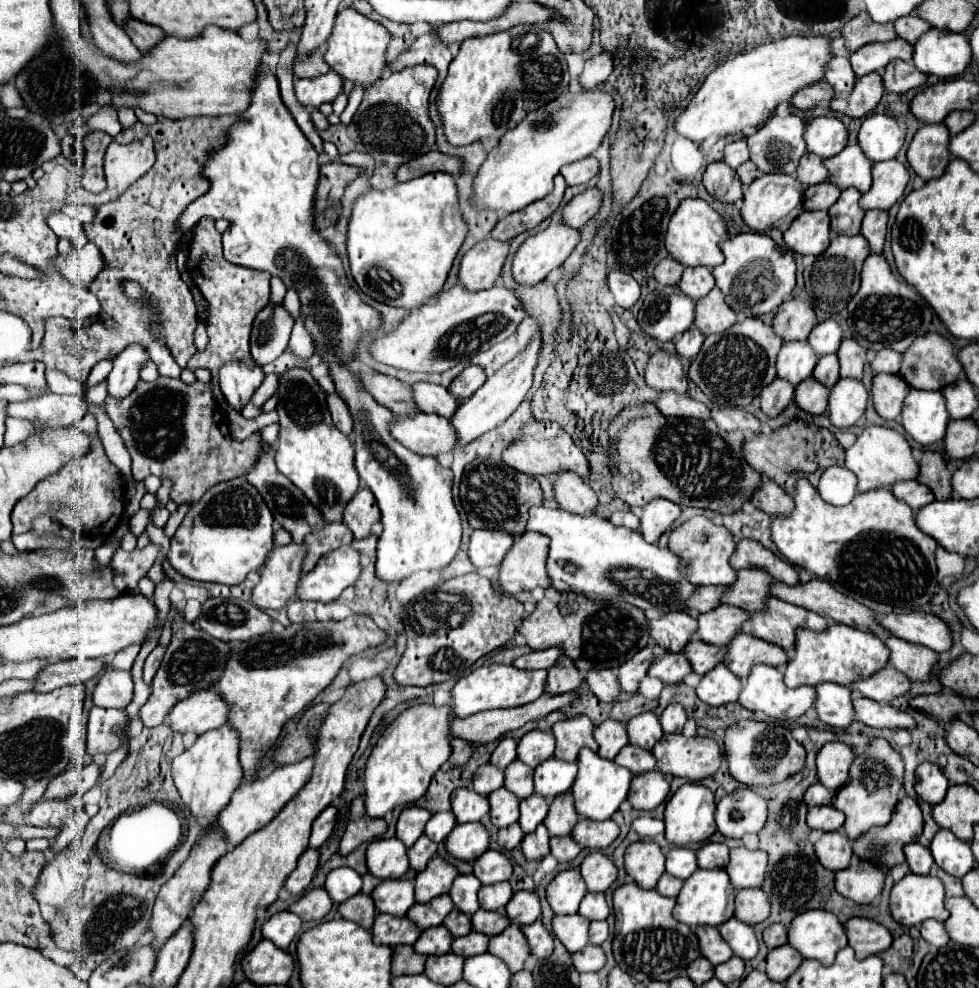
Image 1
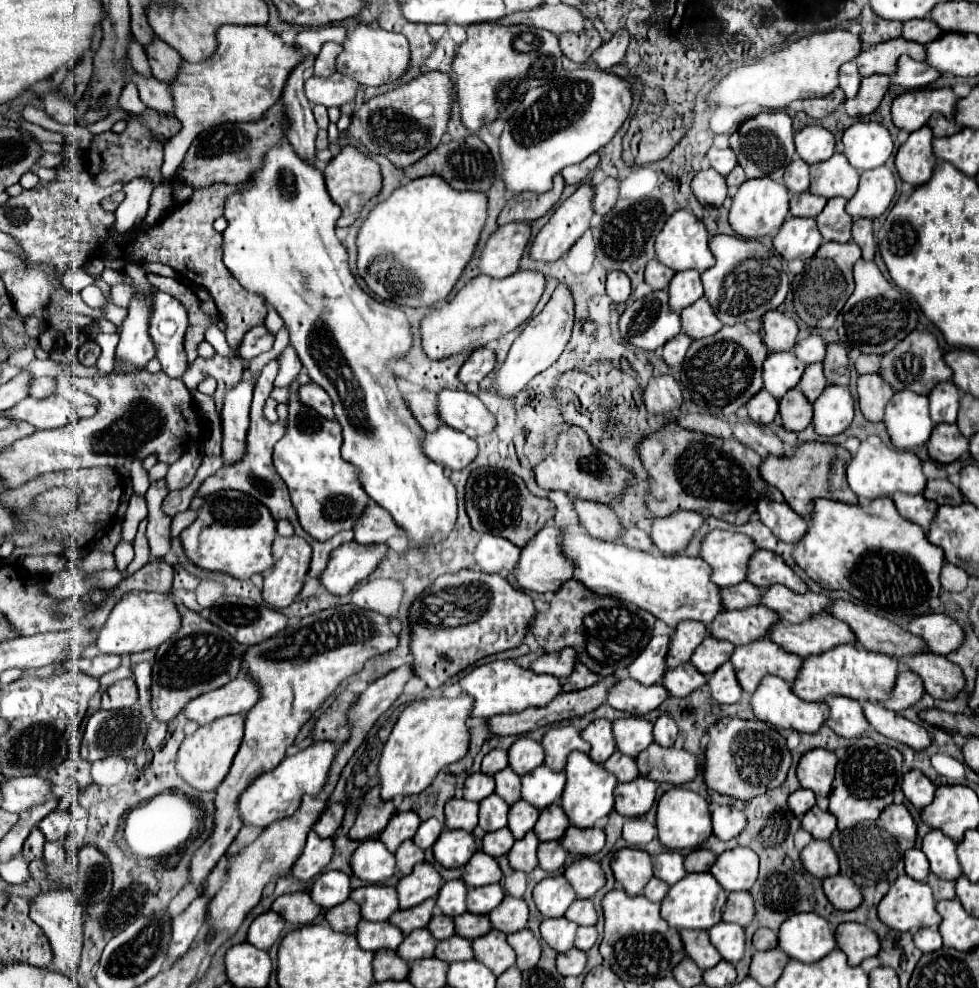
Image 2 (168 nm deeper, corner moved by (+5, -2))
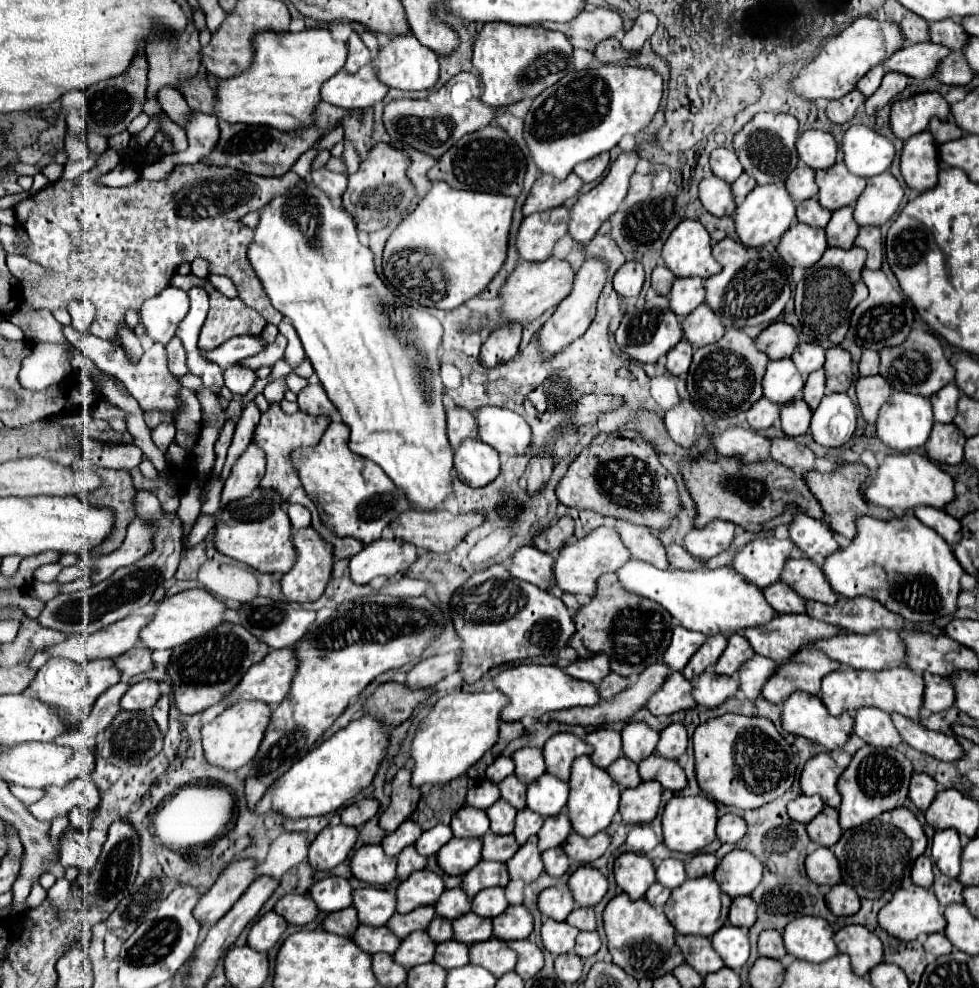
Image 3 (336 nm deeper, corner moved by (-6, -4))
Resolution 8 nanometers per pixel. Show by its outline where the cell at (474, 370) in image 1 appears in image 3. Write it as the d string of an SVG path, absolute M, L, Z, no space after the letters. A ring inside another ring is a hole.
M507 325L507 329L495 329L489 333L481 347L481 363L485 367L493 367L513 359L519 353L523 325Z

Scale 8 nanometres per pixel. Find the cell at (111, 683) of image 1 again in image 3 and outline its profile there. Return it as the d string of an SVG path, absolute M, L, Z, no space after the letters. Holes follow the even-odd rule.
M143 679L129 687L129 691L121 699L121 709L135 711L135 709L149 709L155 705L155 701L161 697L159 681Z

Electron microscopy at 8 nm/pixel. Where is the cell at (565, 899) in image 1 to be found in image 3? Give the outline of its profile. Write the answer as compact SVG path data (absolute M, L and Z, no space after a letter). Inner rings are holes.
M567 885L543 889L537 897L537 909L555 921L565 921L565 917L575 909L575 901Z

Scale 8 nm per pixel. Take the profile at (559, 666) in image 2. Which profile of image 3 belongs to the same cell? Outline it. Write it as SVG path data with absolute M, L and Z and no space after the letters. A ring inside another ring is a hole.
M601 653L601 655L595 655L591 659L575 661L575 663L567 665L565 671L575 679L583 679L583 681L597 685L597 681L601 681L603 677L607 677L607 673L611 673L611 665L607 661L607 655Z

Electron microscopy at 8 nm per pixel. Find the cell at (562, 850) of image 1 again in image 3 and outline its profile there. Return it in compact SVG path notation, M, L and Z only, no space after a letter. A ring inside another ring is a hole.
M555 847L555 849L549 849L541 855L543 859L543 865L545 865L545 873L551 875L551 877L561 877L567 873L569 869L569 859L567 855L563 853L561 847Z

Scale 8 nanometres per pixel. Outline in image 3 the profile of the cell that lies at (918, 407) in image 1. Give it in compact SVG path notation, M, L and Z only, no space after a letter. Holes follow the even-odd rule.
M893 391L887 405L879 409L879 417L875 421L875 433L893 451L905 453L905 451L915 451L925 445L929 433L933 427L933 413L931 413L931 403L925 397L911 395L911 393L899 393Z

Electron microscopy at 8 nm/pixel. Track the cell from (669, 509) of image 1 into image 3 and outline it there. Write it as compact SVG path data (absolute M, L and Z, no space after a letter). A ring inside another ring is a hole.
M713 521L705 529L695 529L685 537L685 549L699 559L711 559L725 551L735 537L735 525L727 521Z

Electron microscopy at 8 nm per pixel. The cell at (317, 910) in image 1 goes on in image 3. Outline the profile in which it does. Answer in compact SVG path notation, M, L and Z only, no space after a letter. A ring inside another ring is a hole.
M285 895L277 901L275 913L285 917L291 925L307 925L317 917L317 905L307 895Z

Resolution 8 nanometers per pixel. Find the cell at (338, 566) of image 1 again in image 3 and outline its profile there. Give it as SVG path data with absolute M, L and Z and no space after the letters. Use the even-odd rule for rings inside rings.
M379 539L365 545L355 557L351 557L351 579L359 585L369 583L373 577L393 577L407 571L419 557L419 549L407 541Z

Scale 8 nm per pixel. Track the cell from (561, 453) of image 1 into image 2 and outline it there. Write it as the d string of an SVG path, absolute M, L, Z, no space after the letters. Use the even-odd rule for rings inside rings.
M570 425L556 439L556 453L550 453L544 461L540 461L534 467L534 477L538 487L542 489L562 489L572 497L590 499L608 505L612 499L622 495L624 483L628 481L630 475L624 467L620 467L616 459L608 459L608 455L596 451L590 445L588 435L580 427Z

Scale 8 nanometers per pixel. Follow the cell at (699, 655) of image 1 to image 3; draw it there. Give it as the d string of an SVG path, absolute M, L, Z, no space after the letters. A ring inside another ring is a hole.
M735 633L729 637L729 645L727 645L725 653L719 657L715 671L719 675L733 675L753 655L755 655L755 651L751 649L751 643L741 633Z

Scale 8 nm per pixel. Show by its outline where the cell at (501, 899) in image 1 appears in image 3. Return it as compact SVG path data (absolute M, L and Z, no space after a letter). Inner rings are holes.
M489 887L479 891L473 901L471 901L471 911L477 913L479 917L497 917L507 909L507 899L505 899L505 891L503 887Z

